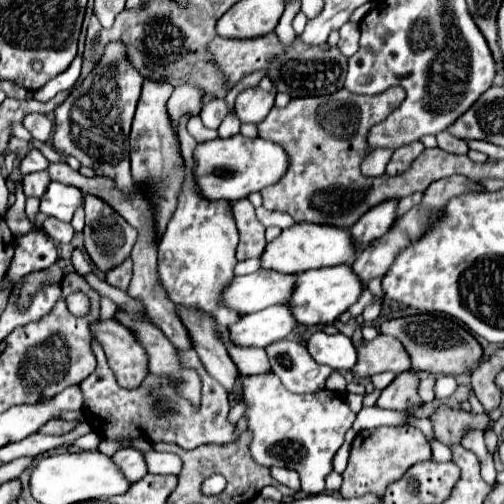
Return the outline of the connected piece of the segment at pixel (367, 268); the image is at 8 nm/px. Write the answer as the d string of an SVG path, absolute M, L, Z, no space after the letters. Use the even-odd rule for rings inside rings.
M453 175L453 177L445 177L445 179L439 179L435 183L429 185L429 189L425 191L425 197L419 205L415 205L407 215L403 215L393 229L389 229L381 239L377 239L371 247L367 247L365 251L361 251L355 259L355 263L351 265L353 273L359 277L359 281L363 285L367 285L373 277L379 277L379 275L385 275L389 271L389 267L393 265L393 259L397 257L397 251L401 247L407 247L413 239L417 239L431 223L435 223L435 219L439 217L439 211L441 207L447 203L447 199L455 197L455 195L461 195L461 193L469 193L469 191L483 191L483 187L479 187L477 183L461 177L461 175Z

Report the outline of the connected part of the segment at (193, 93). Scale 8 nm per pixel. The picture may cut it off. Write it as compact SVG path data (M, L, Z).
M189 85L175 87L173 95L171 95L169 103L167 103L167 109L169 109L173 125L177 127L179 117L185 115L185 113L199 115L199 111L201 111L201 99L203 99L203 93L197 91L197 87L189 87Z

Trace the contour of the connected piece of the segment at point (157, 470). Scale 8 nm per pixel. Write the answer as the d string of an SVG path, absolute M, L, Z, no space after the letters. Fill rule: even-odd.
M153 450L153 460L146 460L148 473L161 475L178 475L182 461L176 454L160 453Z

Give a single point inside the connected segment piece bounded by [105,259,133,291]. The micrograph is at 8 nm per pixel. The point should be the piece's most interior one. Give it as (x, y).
(119, 277)

